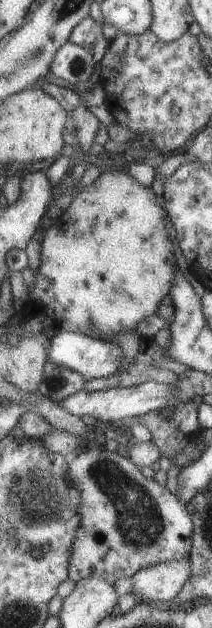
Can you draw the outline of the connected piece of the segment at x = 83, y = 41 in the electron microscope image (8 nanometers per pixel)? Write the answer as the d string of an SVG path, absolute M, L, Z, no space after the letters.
M88 16L73 30L71 42L85 46L87 50L93 52L99 61L102 60L112 43L107 40L103 25L95 20L93 16Z

